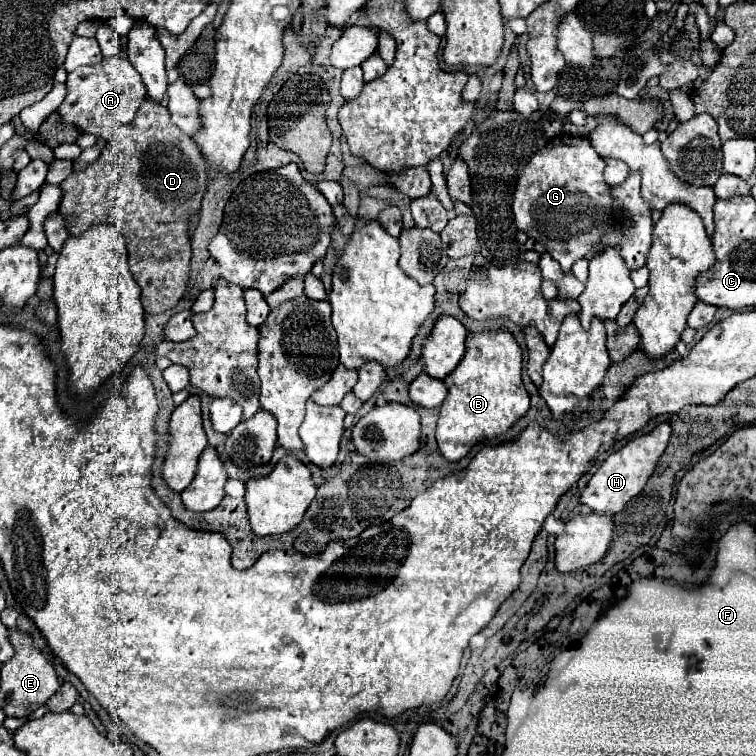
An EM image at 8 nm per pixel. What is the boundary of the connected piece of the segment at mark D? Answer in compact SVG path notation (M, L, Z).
M147 98L139 108L137 118L115 130L113 140L105 144L95 164L83 172L73 172L65 182L61 182L65 194L59 204L59 214L67 216L67 232L71 236L81 236L95 224L119 226L123 238L127 240L131 274L141 286L143 308L147 314L159 314L171 310L187 290L191 260L189 226L201 208L201 200L207 192L207 178L209 166L205 166L205 158L201 158L199 146L171 122L167 106Z

